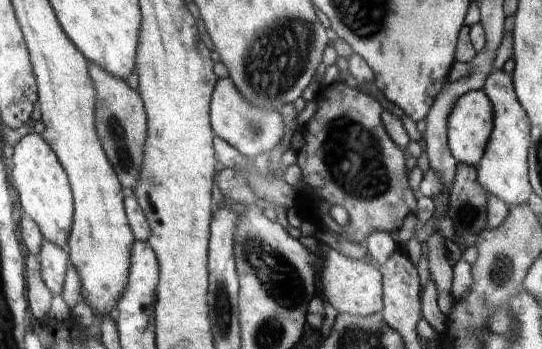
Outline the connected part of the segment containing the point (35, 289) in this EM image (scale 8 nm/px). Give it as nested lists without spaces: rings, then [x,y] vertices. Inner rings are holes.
[[[29,253],[28,270],[29,303],[33,307],[34,317],[47,319],[53,309],[53,291],[45,283],[40,256]]]

